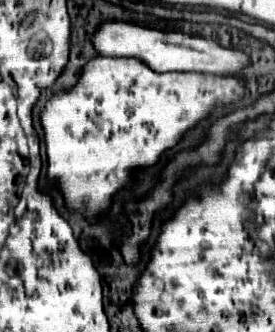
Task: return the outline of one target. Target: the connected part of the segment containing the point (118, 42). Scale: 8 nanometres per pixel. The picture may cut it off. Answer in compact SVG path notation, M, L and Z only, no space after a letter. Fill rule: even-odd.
M104 22L94 38L94 48L102 56L110 58L138 58L140 62L148 64L154 72L200 72L200 74L224 74L224 72L238 72L248 64L248 56L240 50L222 48L220 44L202 38L190 36L182 32L162 32L154 28L144 28L130 22Z

